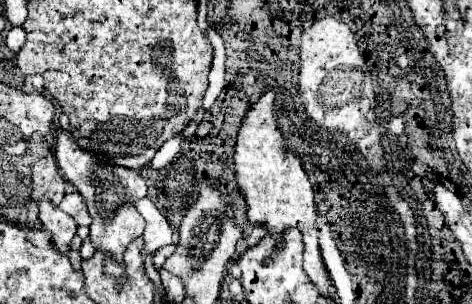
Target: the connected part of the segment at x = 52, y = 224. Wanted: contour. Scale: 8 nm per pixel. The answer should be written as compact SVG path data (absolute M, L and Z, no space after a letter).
M42 199L40 201L40 223L42 223L42 229L50 233L54 249L70 259L74 271L80 271L82 257L78 251L70 249L70 241L76 235L76 221L70 215L62 213L58 207L54 207L48 199Z

